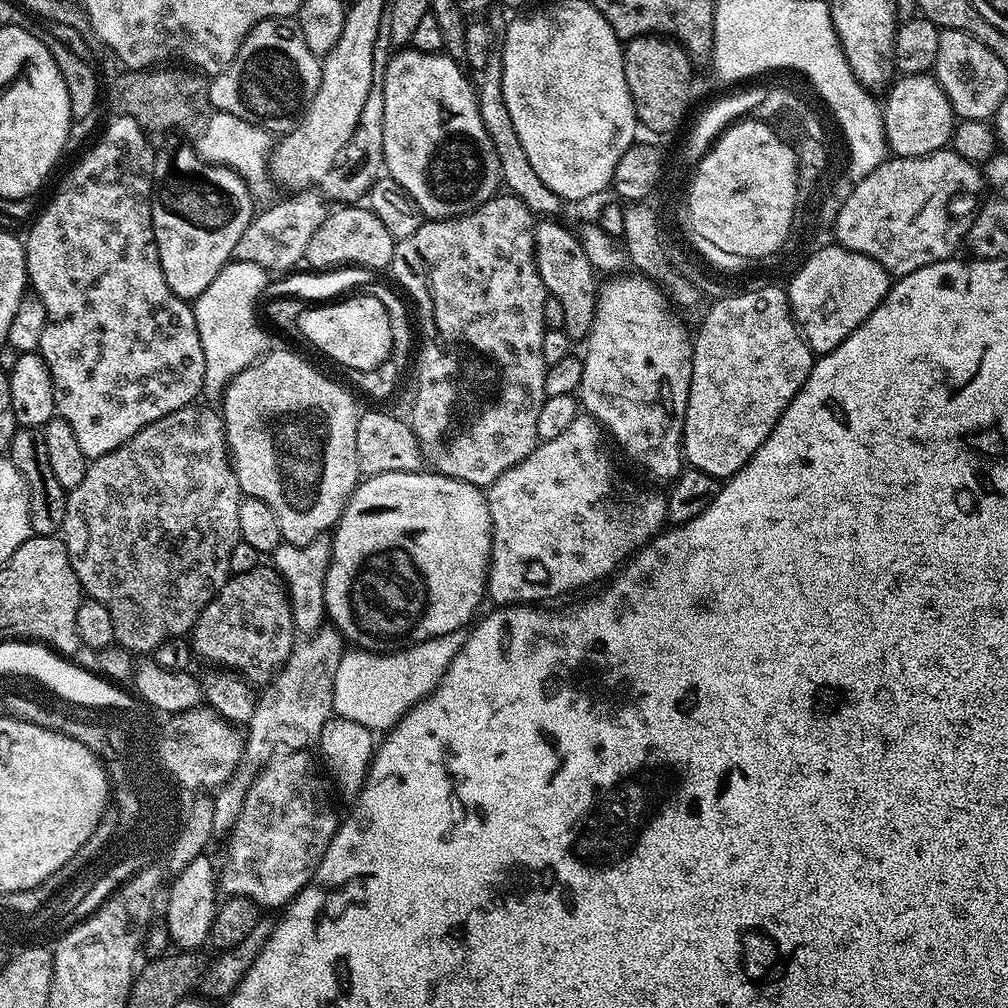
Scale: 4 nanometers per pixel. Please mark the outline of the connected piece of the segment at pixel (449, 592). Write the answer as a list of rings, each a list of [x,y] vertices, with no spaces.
[[[421,470],[419,472],[391,472],[361,479],[357,484],[344,513],[330,536],[332,557],[326,570],[326,590],[324,591],[324,611],[331,627],[335,628],[349,645],[365,652],[399,652],[410,644],[426,642],[442,634],[459,632],[464,623],[476,612],[476,607],[486,596],[488,586],[488,562],[492,558],[492,523],[485,489],[470,482],[442,476],[439,472]]]

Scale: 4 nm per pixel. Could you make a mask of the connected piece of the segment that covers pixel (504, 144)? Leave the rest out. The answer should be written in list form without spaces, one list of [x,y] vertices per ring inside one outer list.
[[[493,46],[486,58],[484,68],[478,72],[480,84],[476,88],[476,97],[480,107],[480,117],[486,126],[486,134],[494,142],[494,150],[498,150],[500,163],[500,179],[503,187],[513,196],[517,196],[523,204],[528,205],[533,214],[544,218],[559,217],[559,212],[566,208],[566,202],[538,174],[534,166],[530,166],[530,158],[526,158],[526,150],[522,150],[522,142],[518,142],[518,134],[514,130],[514,121],[510,118],[510,110],[506,110],[504,91],[502,90],[502,74],[504,73],[504,53],[499,47]]]

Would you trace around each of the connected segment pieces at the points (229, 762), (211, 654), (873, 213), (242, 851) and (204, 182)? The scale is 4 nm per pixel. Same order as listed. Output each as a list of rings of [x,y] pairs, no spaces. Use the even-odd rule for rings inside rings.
[[[207,706],[191,708],[188,712],[169,715],[164,720],[168,731],[161,744],[166,773],[184,788],[196,790],[219,790],[226,781],[232,779],[234,770],[240,765],[244,755],[245,737],[240,736],[235,727],[223,720],[217,712]]]
[[[257,566],[254,570],[229,575],[222,590],[202,610],[190,633],[192,651],[197,657],[209,660],[209,665],[219,666],[239,674],[253,686],[264,686],[288,661],[288,655],[297,643],[298,633],[292,622],[292,608],[282,581],[268,566]]]
[[[951,150],[931,152],[925,156],[897,156],[885,159],[874,171],[866,174],[866,178],[853,183],[852,193],[844,201],[835,220],[835,243],[851,252],[874,258],[874,262],[881,264],[896,278],[914,270],[922,270],[922,266],[930,266],[953,255],[952,248],[948,245],[948,203],[959,192],[964,196],[979,197],[985,184],[981,169],[966,162],[966,158]]]
[[[307,751],[288,752],[273,759],[248,787],[242,814],[230,833],[232,842],[228,848],[228,862],[218,878],[219,887],[223,891],[225,888],[228,896],[245,896],[260,905],[261,909],[280,910],[291,904],[293,898],[303,890],[318,870],[336,833],[338,815],[336,816],[335,810],[332,809],[332,800],[320,781],[321,773],[318,771],[317,761],[313,757],[312,761],[308,755]]]
[[[192,146],[178,149],[172,160],[161,155],[156,162],[156,171],[158,179],[152,197],[152,225],[158,258],[162,262],[162,274],[166,274],[166,286],[170,286],[178,298],[192,302],[233,259],[238,238],[242,238],[242,230],[246,230],[252,221],[254,197],[247,182],[237,172],[221,168],[219,164],[207,164]]]

